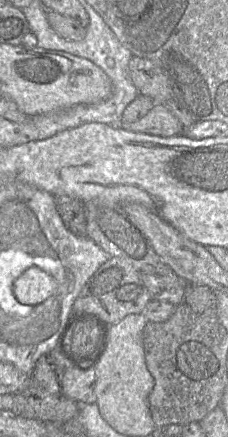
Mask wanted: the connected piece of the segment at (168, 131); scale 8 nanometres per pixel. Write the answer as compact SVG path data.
M155 103L152 109L141 119L120 126L122 129L159 137L180 135L184 127L162 103Z

